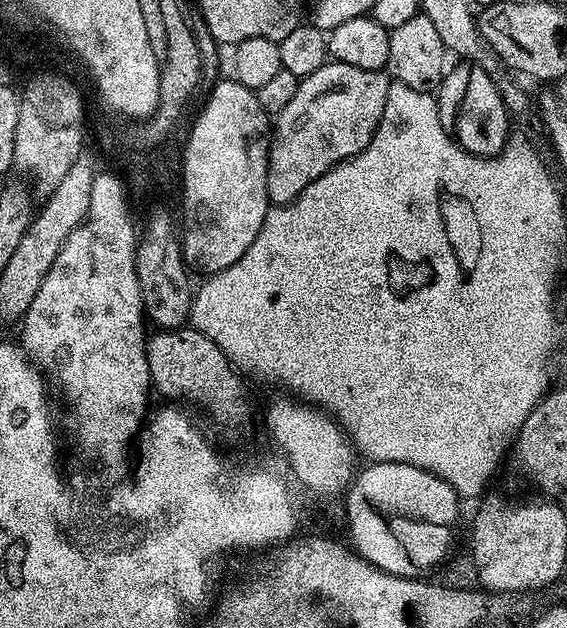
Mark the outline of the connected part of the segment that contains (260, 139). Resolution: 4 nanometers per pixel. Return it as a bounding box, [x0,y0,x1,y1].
[179,78,270,274]

